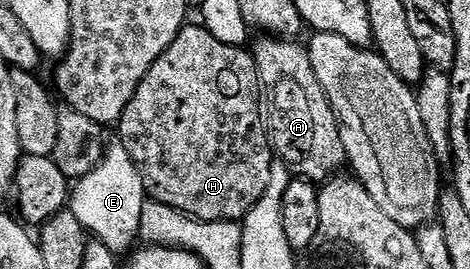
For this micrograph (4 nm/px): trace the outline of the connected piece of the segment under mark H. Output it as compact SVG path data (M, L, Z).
M187 23L182 26L182 30L172 39L172 43L152 63L148 75L136 87L136 95L128 103L124 115L118 120L116 126L117 136L120 138L123 147L132 155L132 163L136 163L136 171L140 171L140 179L146 188L147 198L151 201L159 201L168 207L172 207L178 213L185 217L193 217L195 221L236 221L241 222L242 218L252 211L252 207L264 195L268 188L268 175L270 174L270 165L276 159L275 154L270 147L270 138L264 124L264 101L260 96L260 82L258 79L258 68L254 62L253 52L247 51L240 45L229 45L220 43L207 30L198 23Z

